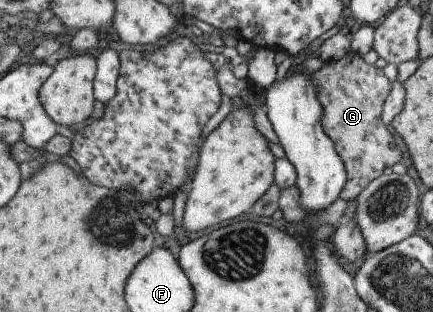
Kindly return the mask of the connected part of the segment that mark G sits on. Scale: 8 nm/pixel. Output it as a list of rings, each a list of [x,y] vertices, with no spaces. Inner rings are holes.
[[[348,51],[342,59],[314,70],[311,78],[317,87],[318,101],[322,106],[321,128],[332,141],[345,169],[345,184],[338,197],[344,201],[352,200],[386,167],[392,167],[402,159],[400,149],[381,120],[383,101],[391,90],[391,83],[380,68],[365,63],[352,51]]]

